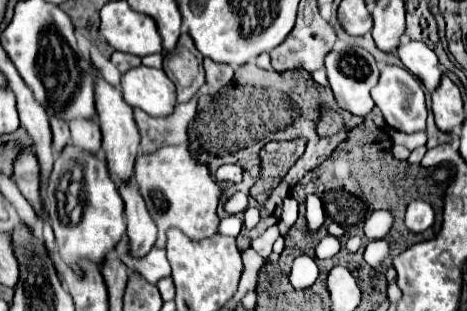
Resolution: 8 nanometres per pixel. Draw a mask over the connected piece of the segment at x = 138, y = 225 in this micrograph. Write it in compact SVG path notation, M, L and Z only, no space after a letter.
M131 177L129 181L119 183L119 193L125 201L127 215L127 235L131 241L131 253L135 257L143 257L157 239L157 227L145 207L145 201L139 193L139 185Z

